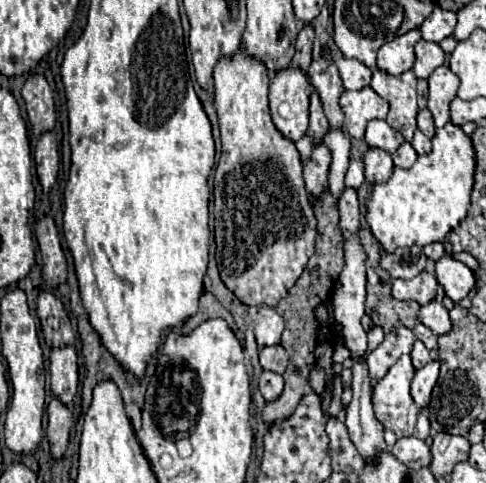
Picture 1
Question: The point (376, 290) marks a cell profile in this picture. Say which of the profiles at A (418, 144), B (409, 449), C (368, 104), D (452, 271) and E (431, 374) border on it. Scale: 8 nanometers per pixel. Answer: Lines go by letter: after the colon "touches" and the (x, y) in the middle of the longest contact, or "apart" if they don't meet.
A: apart
B: apart
C: apart
D: apart
E: apart

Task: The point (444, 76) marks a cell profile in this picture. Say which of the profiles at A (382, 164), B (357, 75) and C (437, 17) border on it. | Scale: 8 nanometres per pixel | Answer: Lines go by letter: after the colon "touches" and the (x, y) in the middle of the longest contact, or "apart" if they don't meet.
A: apart
B: apart
C: apart

